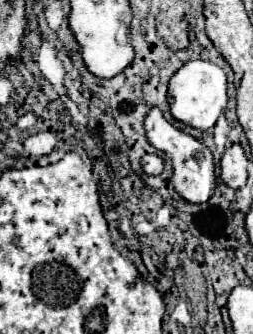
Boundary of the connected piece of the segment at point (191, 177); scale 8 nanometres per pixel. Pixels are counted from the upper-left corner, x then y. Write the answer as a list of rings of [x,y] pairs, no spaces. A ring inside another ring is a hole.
[[[153,108],[145,118],[145,130],[147,130],[147,140],[157,150],[171,156],[171,162],[173,162],[171,182],[173,182],[173,188],[179,192],[179,196],[191,204],[205,204],[215,194],[215,160],[211,150],[201,140],[185,134],[183,130],[167,122],[159,108]]]

